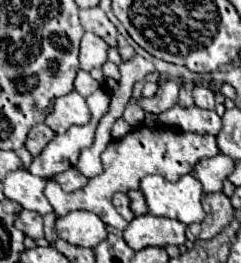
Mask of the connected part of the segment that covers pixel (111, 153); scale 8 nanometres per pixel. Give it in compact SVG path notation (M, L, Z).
M156 124L156 126L138 126L132 132L128 132L124 138L120 140L112 140L108 144L108 148L102 152L100 160L104 166L104 172L88 178L88 184L76 192L64 192L60 190L60 186L56 186L56 182L48 182L44 188L46 198L50 200L54 212L58 216L66 216L68 212L74 210L88 210L100 216L100 220L108 226L114 226L118 230L124 230L128 226L128 222L116 212L114 204L112 204L112 196L116 192L130 192L130 190L138 190L140 188L140 180L148 174L160 174L170 182L180 180L184 174L188 174L194 164L200 158L208 158L208 156L216 156L218 144L216 144L216 136L212 134L194 134L194 132L182 132L182 130L174 130L170 126L164 124Z

